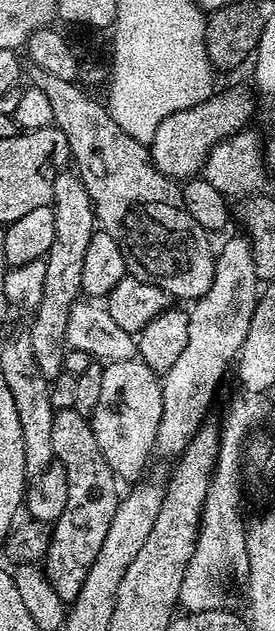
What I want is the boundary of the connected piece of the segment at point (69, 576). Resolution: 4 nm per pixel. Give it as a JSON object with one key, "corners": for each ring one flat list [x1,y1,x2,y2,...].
{"corners":[[75,408,56,411,50,442,54,446,54,459,66,466,70,491,69,498,66,498,66,510,62,510,62,518,51,525,52,540,42,559,42,567,50,586,60,599,71,602,82,590,82,582,98,558,102,542,106,542,106,530,110,530,110,522,114,522,122,492,116,489,116,473,106,462,102,450,98,450,98,438,94,438,89,417,78,414]]}

